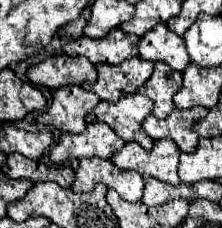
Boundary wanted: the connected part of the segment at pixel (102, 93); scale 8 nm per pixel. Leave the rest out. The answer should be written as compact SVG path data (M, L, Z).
M128 58L122 64L98 64L96 84L84 84L86 90L98 94L106 102L118 102L120 96L136 94L136 90L152 76L154 64L144 58Z

